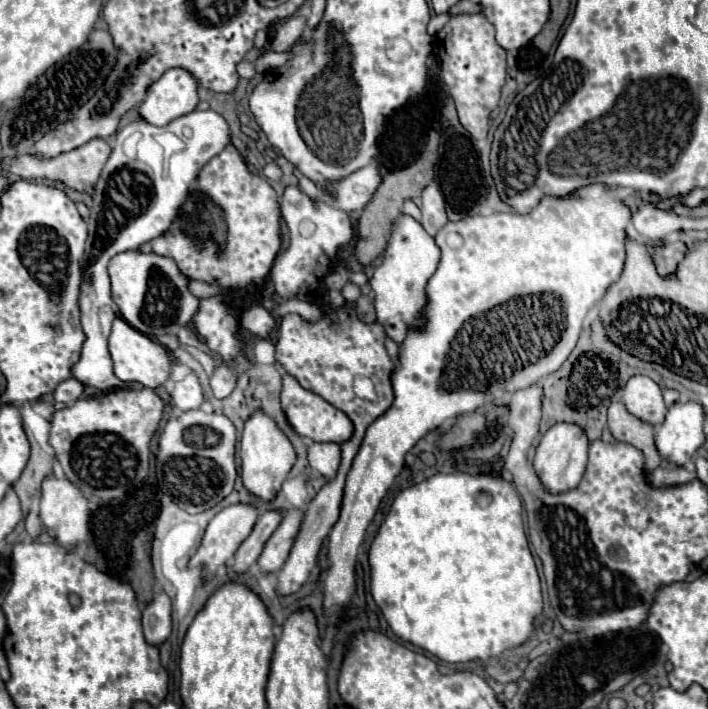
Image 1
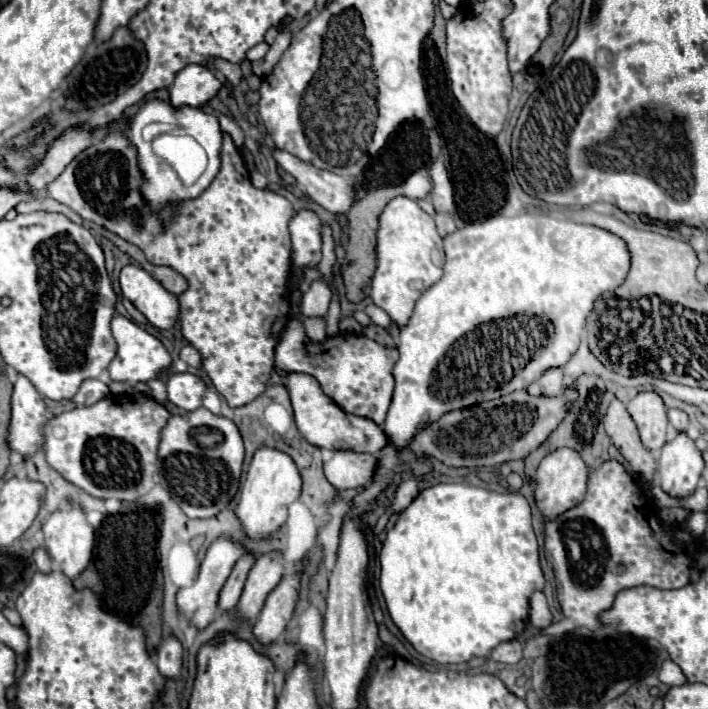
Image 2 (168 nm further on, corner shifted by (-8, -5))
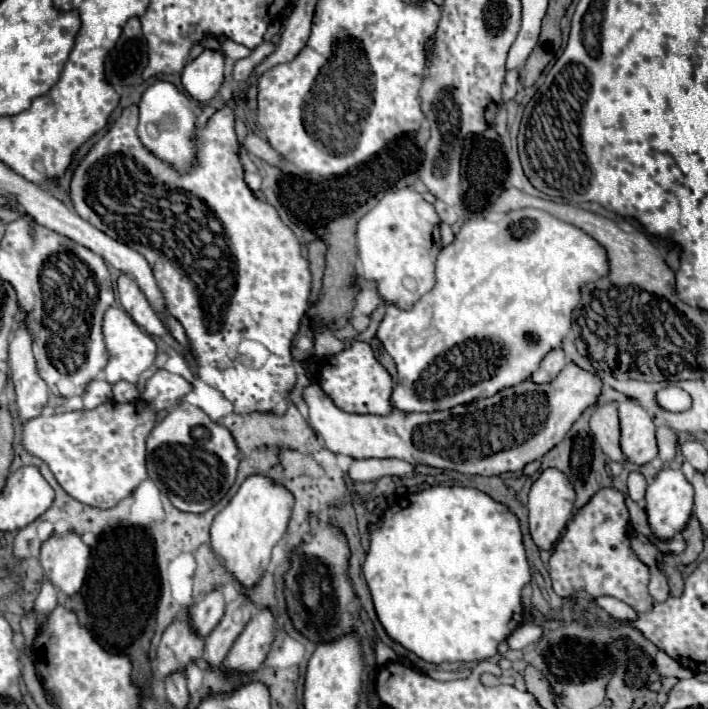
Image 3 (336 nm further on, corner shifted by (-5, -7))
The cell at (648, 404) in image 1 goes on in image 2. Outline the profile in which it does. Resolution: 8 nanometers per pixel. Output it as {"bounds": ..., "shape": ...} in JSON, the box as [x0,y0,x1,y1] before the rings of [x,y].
{"bounds":[626,392,668,452],"shape":[[[640,392],[626,404],[630,416],[634,418],[642,444],[658,452],[666,444],[668,434],[668,416],[664,408],[664,400],[656,392]]]}

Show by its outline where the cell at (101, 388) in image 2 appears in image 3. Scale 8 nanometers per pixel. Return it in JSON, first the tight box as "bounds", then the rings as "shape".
{"bounds":[83,380,113,408],"shape":[[[95,380],[89,384],[85,396],[83,396],[83,402],[85,402],[85,408],[97,408],[105,402],[111,402],[113,400],[113,392],[111,392],[111,384],[105,382],[105,380]]]}

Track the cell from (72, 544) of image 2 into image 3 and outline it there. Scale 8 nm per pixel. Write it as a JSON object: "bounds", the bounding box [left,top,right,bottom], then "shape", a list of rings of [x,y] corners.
{"bounds":[39,532,89,596],"shape":[[[75,532],[51,536],[43,542],[39,560],[49,582],[65,596],[75,596],[89,568],[89,546]]]}

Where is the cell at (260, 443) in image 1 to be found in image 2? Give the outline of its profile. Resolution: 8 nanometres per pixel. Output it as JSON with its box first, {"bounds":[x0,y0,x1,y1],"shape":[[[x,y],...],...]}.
{"bounds":[236,446,302,538],"shape":[[[270,446],[258,448],[250,462],[246,482],[242,486],[242,498],[236,508],[236,514],[244,526],[244,532],[250,538],[264,538],[274,530],[278,530],[288,518],[288,510],[286,510],[288,504],[298,500],[300,488],[302,488],[302,476],[292,456]]]}

